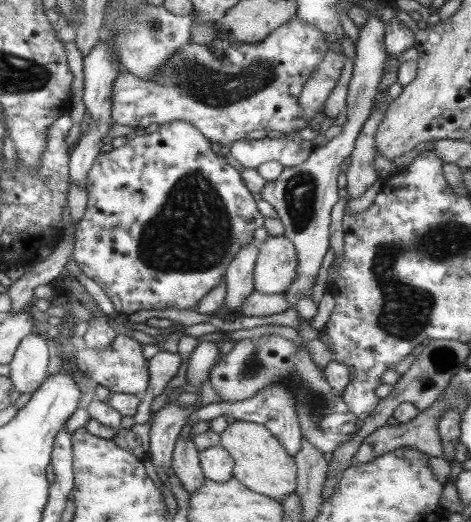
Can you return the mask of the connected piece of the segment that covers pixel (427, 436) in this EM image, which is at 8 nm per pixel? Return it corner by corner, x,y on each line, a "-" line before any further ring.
434,401
428,408
419,413
415,420
402,423
401,425
387,425
376,429
373,433
366,436
359,445
358,451
351,459
351,465
363,464
369,462
371,459
377,458
379,455
384,455
386,452
392,451
396,448
410,447
420,450
427,456
432,457
445,457
440,437
438,437
436,422
438,418
446,412
447,405
444,401

